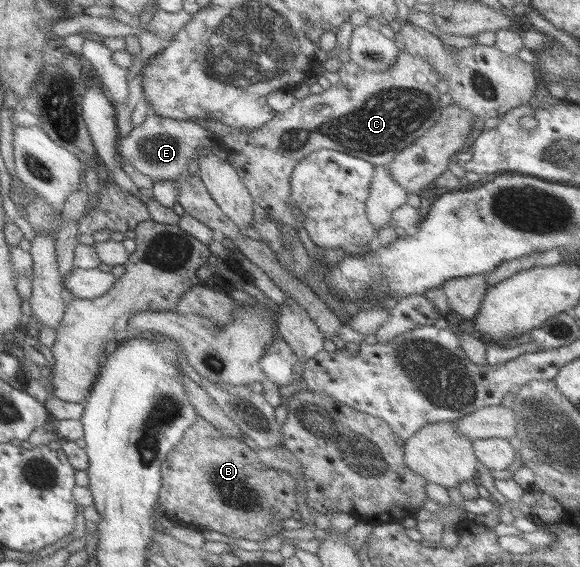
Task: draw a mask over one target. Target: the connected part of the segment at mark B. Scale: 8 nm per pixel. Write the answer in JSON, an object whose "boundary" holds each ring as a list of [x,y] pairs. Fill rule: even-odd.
{"boundary":[[[197,417],[190,425],[189,428],[181,435],[179,442],[166,454],[166,458],[160,466],[160,481],[161,486],[156,498],[156,503],[161,504],[164,510],[164,516],[171,520],[173,524],[187,527],[193,530],[213,530],[213,532],[219,532],[219,534],[225,534],[229,538],[245,538],[245,540],[253,540],[256,542],[260,536],[273,536],[279,534],[283,530],[280,526],[282,520],[291,517],[291,512],[297,510],[297,503],[295,502],[295,483],[294,479],[288,472],[278,471],[269,467],[266,467],[256,457],[256,452],[249,449],[243,441],[236,438],[231,438],[220,433],[216,428],[213,428],[206,420],[201,417]]]}

